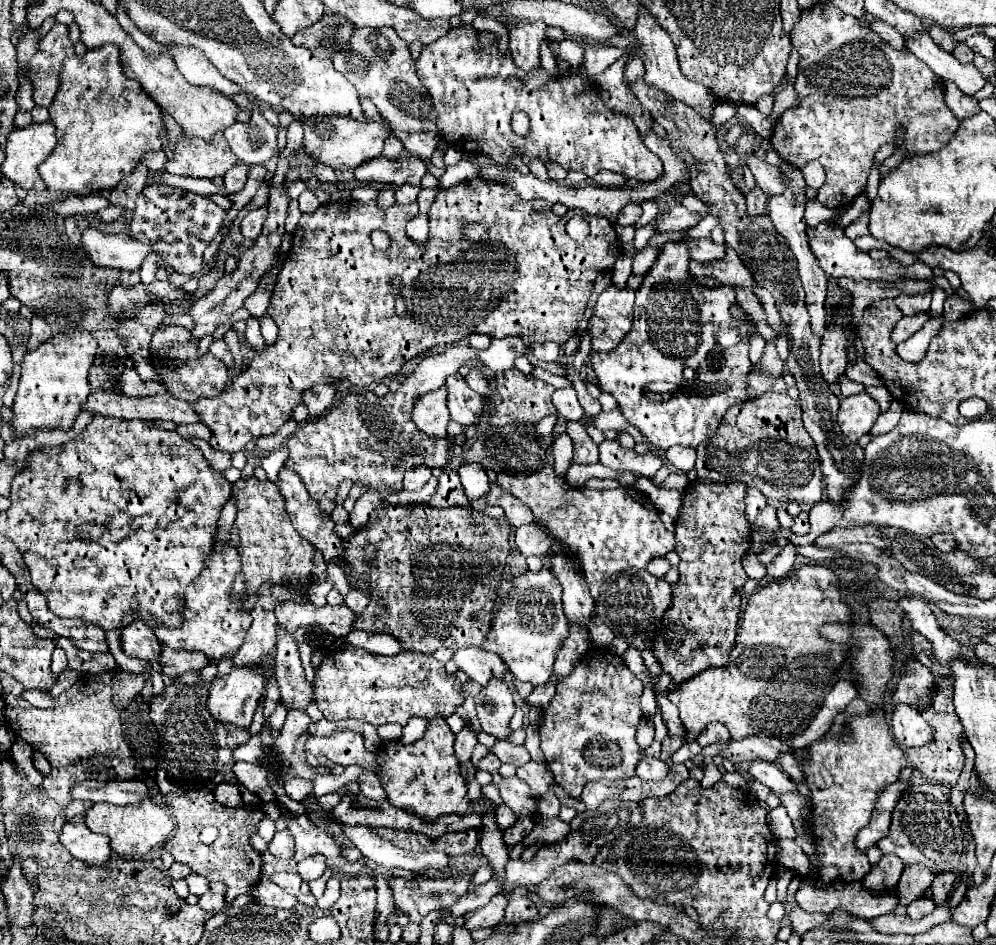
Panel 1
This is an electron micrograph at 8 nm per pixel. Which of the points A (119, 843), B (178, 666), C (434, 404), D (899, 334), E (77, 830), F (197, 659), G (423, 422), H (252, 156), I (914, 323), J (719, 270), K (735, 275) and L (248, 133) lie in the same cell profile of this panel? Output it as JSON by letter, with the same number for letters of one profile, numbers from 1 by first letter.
{"A":1,"B":2,"C":3,"D":4,"E":5,"F":2,"G":3,"H":6,"I":4,"J":7,"K":7,"L":6}

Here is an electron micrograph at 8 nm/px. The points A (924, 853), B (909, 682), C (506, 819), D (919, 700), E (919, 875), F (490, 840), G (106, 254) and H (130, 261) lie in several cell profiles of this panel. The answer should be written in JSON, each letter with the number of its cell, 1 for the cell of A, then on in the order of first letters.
{"A":1,"B":2,"C":3,"D":2,"E":4,"F":5,"G":6,"H":6}

